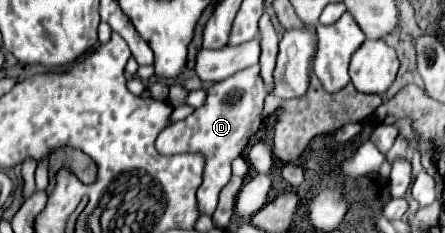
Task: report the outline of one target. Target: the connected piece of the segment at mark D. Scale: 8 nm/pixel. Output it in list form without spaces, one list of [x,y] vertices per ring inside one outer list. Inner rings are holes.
[[[249,66],[243,72],[235,72],[233,76],[209,86],[205,104],[201,108],[197,108],[185,120],[171,124],[159,134],[157,150],[161,154],[191,152],[205,156],[205,176],[201,188],[197,190],[201,214],[213,214],[213,210],[217,208],[219,192],[231,178],[231,160],[241,156],[243,148],[247,146],[247,140],[261,124],[265,96],[267,92],[259,76],[259,66]]]

